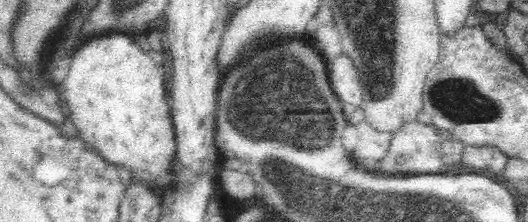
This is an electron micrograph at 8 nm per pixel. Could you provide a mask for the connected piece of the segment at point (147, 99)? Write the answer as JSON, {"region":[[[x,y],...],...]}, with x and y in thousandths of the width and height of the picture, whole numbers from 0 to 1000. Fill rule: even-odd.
{"region":[[[223,149],[186,162],[178,185],[163,185],[148,207],[148,221],[140,230],[138,252],[131,275],[131,320],[127,342],[114,374],[112,414],[121,441],[121,464],[127,464],[134,505],[133,527],[144,581],[150,595],[150,626],[165,644],[203,739],[214,743],[218,757],[225,757],[235,784],[239,811],[263,815],[263,824],[277,824],[292,856],[301,883],[299,824],[295,811],[307,811],[307,824],[320,820],[322,793],[328,784],[328,766],[333,757],[330,725],[333,725],[335,667],[335,613],[333,568],[330,568],[330,532],[326,527],[322,482],[322,428],[318,414],[318,387],[313,383],[313,338],[303,293],[295,284],[280,252],[278,234],[265,221],[258,176],[242,158],[231,158]]]}

